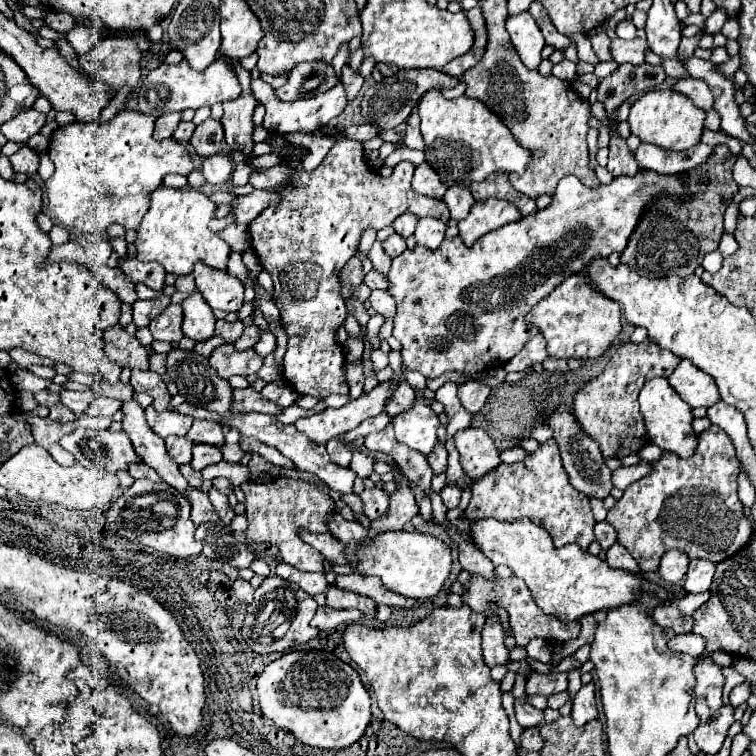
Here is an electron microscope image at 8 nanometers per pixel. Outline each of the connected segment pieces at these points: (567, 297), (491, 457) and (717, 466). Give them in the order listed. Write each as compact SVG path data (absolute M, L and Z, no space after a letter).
M567 276L551 294L535 304L527 314L527 322L535 324L547 340L547 350L555 358L599 358L621 330L619 304L595 290L587 276Z
M467 428L455 434L455 446L461 456L461 466L471 480L479 480L501 464L493 440L481 428Z
M711 426L709 430L699 434L697 452L691 458L681 460L675 454L663 454L663 458L653 464L653 472L647 478L633 482L625 490L623 498L617 500L613 510L609 510L607 522L615 528L619 544L623 544L639 562L641 572L655 572L659 568L661 556L671 548L687 552L691 560L703 558L719 564L745 550L755 532L755 524L743 514L743 506L737 498L739 472L741 468L735 458L735 448L731 446L731 440L719 430L719 426Z

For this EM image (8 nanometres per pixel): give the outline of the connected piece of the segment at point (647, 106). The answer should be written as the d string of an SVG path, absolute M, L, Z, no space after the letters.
M651 90L633 104L627 122L631 126L631 134L639 136L641 142L649 142L665 150L689 150L701 140L703 120L705 112L685 98L685 94L675 90Z

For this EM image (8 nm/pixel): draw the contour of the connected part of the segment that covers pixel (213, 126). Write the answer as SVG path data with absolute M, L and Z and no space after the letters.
M207 118L203 124L199 124L189 140L189 144L195 148L195 152L203 158L217 152L217 138L223 138L223 126L219 120Z

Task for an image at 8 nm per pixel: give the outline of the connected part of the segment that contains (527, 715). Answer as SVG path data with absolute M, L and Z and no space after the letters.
M521 700L515 702L515 716L523 728L531 728L531 726L535 728L535 726L541 726L543 722L543 710L537 710Z

